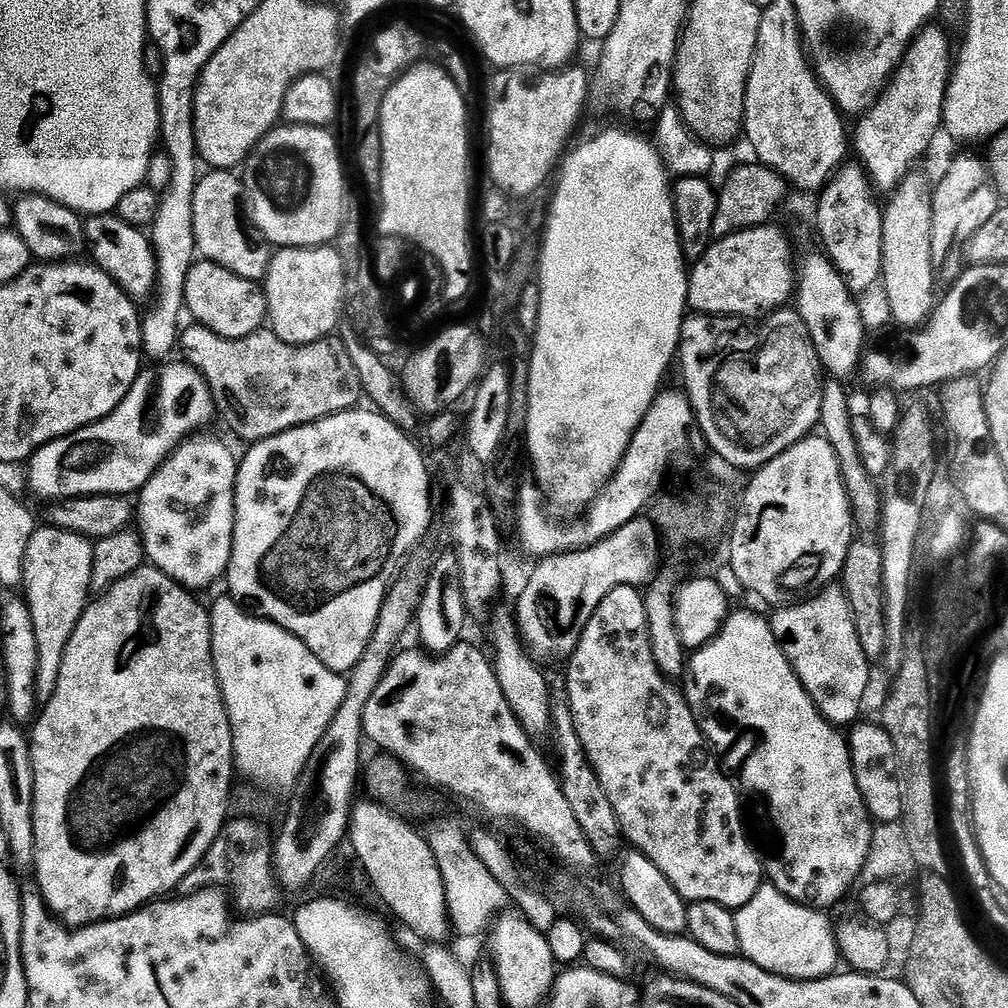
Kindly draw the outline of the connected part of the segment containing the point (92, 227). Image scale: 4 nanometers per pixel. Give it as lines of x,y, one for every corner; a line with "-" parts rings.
92,214
87,217
84,225
84,238
87,247
92,248
91,259
97,268
108,272
116,280
116,283
133,298
140,296
151,297
156,287
156,251
152,248
152,241
141,229
122,222
115,214

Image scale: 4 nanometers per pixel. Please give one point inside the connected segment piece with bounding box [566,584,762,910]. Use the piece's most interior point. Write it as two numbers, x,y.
675,805

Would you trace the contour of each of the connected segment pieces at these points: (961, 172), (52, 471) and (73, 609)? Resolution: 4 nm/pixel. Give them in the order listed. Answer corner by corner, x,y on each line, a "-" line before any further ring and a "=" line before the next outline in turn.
957,155
950,172
931,193
931,262
938,270
944,269
952,248
963,247
967,240
985,225
1000,207
1000,196
994,187
989,165
976,156
=
183,367
166,369
153,392
147,375
137,376
124,401
107,418
61,440
52,440
32,453
27,467
33,494
44,500
67,502
78,496
139,493
181,443
214,416
214,401
202,374
194,367
=
55,526
37,527
28,543
22,592
34,618
34,638
38,638
36,694
44,702
54,694
66,646
90,603
93,547
86,537

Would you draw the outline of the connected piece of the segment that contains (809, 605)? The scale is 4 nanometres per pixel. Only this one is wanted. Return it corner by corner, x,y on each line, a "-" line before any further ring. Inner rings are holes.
825,590
819,596
812,597
798,604
781,607
770,616
772,633
786,654
790,666
796,671
797,678
807,690
820,715
833,726
848,724
852,726
861,719
860,707
864,704
864,695
868,692
868,667
870,661
862,650
862,642
858,642
858,630
854,630
854,618
850,610
850,602
843,591

